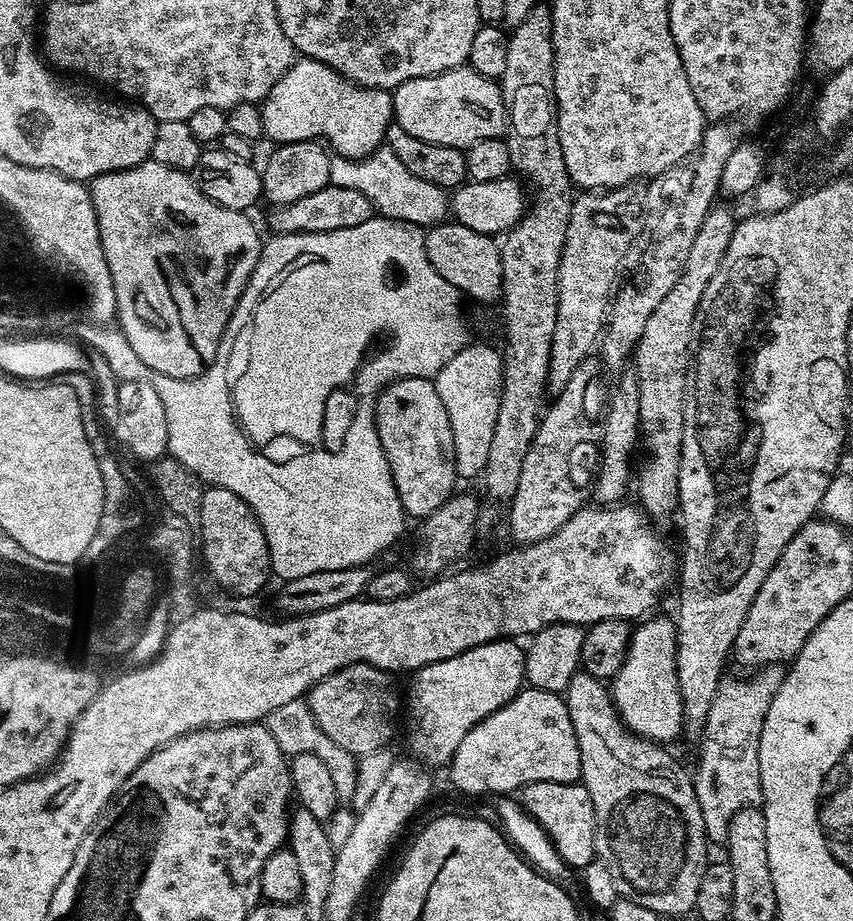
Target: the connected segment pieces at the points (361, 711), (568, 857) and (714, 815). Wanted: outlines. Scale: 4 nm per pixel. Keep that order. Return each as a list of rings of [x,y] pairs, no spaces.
[[[351,664],[324,680],[320,680],[306,693],[306,703],[312,711],[316,724],[331,742],[337,743],[343,750],[351,752],[353,756],[361,758],[389,747],[388,739],[396,732],[396,715],[402,712],[402,696],[396,693],[393,673],[384,672],[369,664]]]
[[[530,782],[519,789],[518,800],[552,840],[561,861],[569,869],[582,870],[591,860],[597,859],[594,802],[590,802],[590,794],[583,783]]]
[[[767,664],[749,675],[749,680],[725,679],[714,694],[714,702],[710,702],[704,735],[698,741],[700,765],[696,772],[694,768],[694,783],[704,829],[713,845],[727,845],[730,818],[761,799],[760,735],[770,702],[774,702],[774,694],[778,694],[785,675],[784,664]]]

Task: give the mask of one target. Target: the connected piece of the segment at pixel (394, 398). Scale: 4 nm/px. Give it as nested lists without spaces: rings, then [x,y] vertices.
[[[403,376],[393,384],[387,384],[376,399],[376,429],[405,513],[409,517],[423,518],[438,510],[438,506],[453,495],[455,488],[452,487],[458,484],[458,477],[454,462],[454,434],[450,430],[450,418],[446,418],[446,406],[442,406],[442,398],[438,398],[435,383],[422,376]]]

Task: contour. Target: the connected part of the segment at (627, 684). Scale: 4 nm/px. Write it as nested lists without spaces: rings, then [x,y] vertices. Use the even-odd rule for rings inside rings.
[[[649,615],[632,628],[632,641],[618,674],[610,681],[612,700],[620,720],[636,736],[669,742],[684,729],[682,694],[678,690],[676,669],[676,621],[671,615]]]

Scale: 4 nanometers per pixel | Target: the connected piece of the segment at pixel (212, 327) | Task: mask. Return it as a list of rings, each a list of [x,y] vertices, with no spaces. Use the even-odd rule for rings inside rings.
[[[151,158],[133,168],[94,177],[90,191],[102,250],[114,282],[116,320],[126,334],[126,342],[158,374],[183,380],[201,376],[218,354],[232,312],[260,257],[262,235],[252,225],[251,215],[218,206],[198,190],[185,169],[162,166]]]

